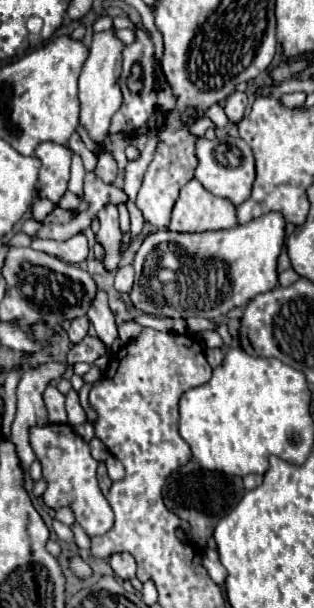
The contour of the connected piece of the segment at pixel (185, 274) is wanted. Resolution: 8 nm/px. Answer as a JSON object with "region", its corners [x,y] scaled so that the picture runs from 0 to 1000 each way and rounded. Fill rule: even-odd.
{"region":[[[850,350],[787,370],[704,380],[475,383],[424,429],[430,469],[411,479],[417,502],[455,515],[532,521],[717,521],[742,505],[787,502],[812,485],[882,469],[882,423],[901,390],[908,363],[895,350]]]}

